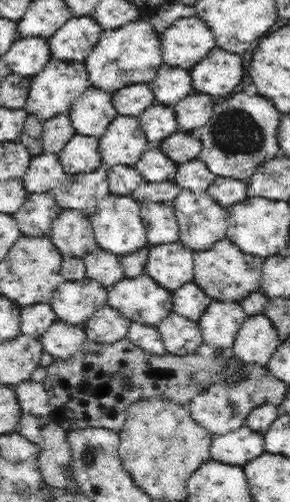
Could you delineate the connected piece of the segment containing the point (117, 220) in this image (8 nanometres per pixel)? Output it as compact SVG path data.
M110 193L100 200L99 204L96 204L95 213L90 214L89 218L98 246L103 250L108 250L121 257L138 251L145 245L150 246L146 235L147 231L140 216L139 203L132 195L123 196Z

